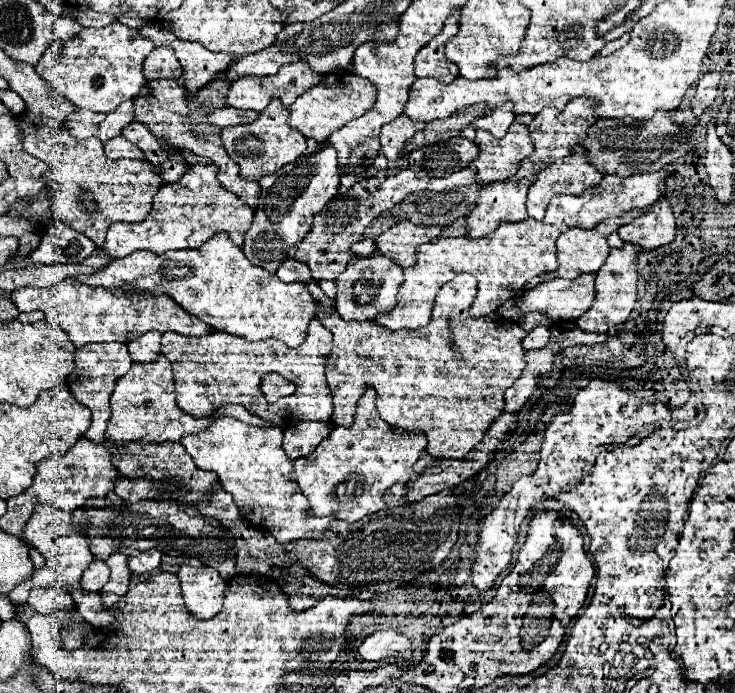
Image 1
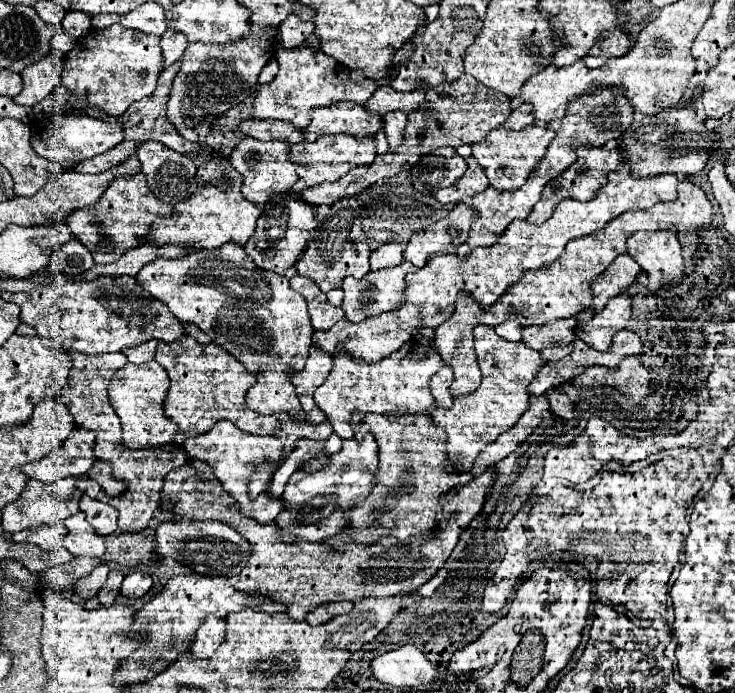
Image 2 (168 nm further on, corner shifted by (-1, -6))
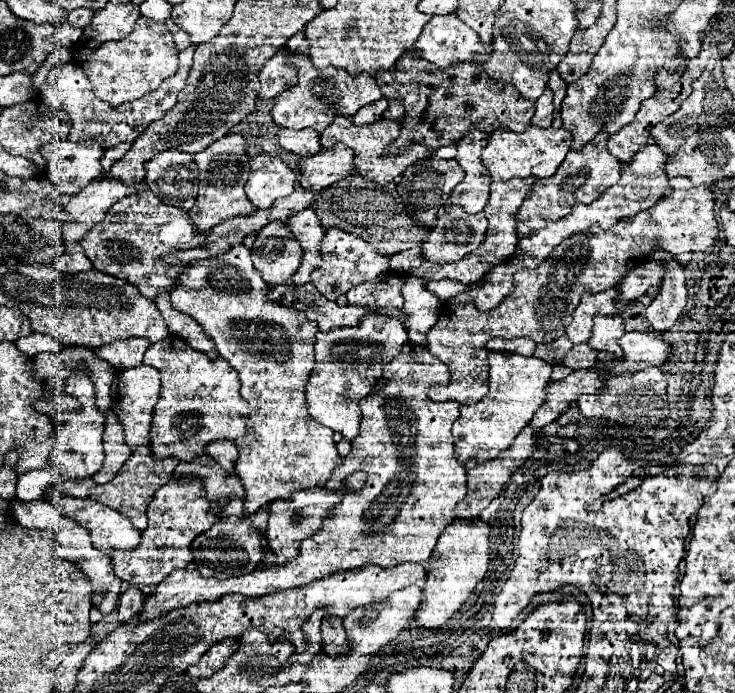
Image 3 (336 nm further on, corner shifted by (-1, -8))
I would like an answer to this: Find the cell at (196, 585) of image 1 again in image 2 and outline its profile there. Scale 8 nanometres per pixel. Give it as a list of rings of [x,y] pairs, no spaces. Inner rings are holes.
[[[216,616],[206,618],[206,622],[202,622],[196,632],[192,656],[194,658],[212,658],[216,648],[222,644],[224,636],[226,636],[226,622]]]

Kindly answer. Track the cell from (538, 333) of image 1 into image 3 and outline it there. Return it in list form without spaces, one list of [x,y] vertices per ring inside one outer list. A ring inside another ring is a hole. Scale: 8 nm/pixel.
[[[576,344],[576,346],[562,358],[562,364],[570,366],[572,370],[594,368],[594,364],[596,364],[596,350],[592,350],[588,344]]]

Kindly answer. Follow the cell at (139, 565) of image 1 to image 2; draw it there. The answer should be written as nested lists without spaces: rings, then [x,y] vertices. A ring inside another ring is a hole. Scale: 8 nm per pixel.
[[[130,572],[120,588],[120,594],[124,598],[142,598],[152,588],[152,576],[146,572]]]

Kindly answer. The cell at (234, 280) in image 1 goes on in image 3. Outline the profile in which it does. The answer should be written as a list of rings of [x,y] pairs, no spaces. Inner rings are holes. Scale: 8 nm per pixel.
[[[236,244],[218,256],[186,264],[170,290],[172,306],[178,308],[178,312],[192,316],[216,342],[218,354],[238,372],[242,382],[240,394],[252,408],[248,422],[250,432],[236,440],[238,448],[242,448],[242,456],[236,460],[236,472],[246,488],[244,510],[248,514],[254,514],[262,504],[288,498],[294,490],[324,486],[334,468],[342,464],[342,456],[336,452],[336,444],[332,440],[334,432],[310,418],[306,412],[304,392],[308,376],[314,368],[314,334],[318,332],[318,326],[310,322],[304,312],[270,300],[268,292],[270,284],[266,284],[260,272],[252,266],[250,250],[244,244]]]

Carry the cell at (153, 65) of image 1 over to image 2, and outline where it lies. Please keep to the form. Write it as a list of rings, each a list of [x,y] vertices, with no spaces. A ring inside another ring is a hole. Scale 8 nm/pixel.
[[[166,30],[162,36],[162,52],[164,52],[164,66],[170,66],[174,62],[178,62],[186,50],[188,42],[186,36],[180,34],[178,30]]]

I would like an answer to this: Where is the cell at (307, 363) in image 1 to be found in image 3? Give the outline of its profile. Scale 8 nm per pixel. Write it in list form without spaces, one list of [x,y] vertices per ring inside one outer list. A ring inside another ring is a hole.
[[[168,336],[146,350],[144,364],[158,368],[162,374],[162,394],[154,406],[150,430],[150,450],[156,458],[176,456],[184,462],[194,460],[208,442],[218,438],[236,440],[248,432],[238,372],[222,356],[208,358],[208,354],[190,348],[182,338]]]

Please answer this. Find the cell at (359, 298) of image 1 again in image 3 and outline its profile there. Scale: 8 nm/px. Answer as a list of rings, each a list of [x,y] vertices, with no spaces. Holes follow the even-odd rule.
[[[382,272],[378,280],[364,282],[346,292],[348,304],[362,306],[362,308],[402,308],[402,284],[406,282],[410,274],[398,274],[398,272]]]

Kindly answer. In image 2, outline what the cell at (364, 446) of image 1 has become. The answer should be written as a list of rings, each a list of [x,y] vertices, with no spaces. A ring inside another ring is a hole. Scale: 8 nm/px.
[[[366,434],[362,442],[344,440],[344,448],[332,454],[330,464],[318,472],[296,470],[284,490],[284,510],[278,514],[274,524],[280,528],[278,536],[282,542],[320,542],[334,536],[342,526],[346,526],[344,510],[362,502],[374,486],[374,474],[378,468],[378,448],[374,436]]]

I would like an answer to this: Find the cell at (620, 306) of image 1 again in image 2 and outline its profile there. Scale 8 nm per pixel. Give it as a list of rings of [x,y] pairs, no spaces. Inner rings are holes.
[[[626,292],[616,298],[610,298],[606,308],[598,316],[594,316],[584,326],[582,324],[576,326],[576,338],[586,342],[594,350],[606,352],[612,344],[612,336],[618,330],[626,328],[630,320],[630,306],[632,298]]]

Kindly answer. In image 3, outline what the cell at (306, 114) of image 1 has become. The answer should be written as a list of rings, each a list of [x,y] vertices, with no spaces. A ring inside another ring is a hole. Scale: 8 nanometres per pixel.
[[[334,116],[332,124],[326,126],[322,132],[320,132],[320,144],[324,148],[328,148],[330,144],[334,142],[344,142],[348,144],[348,148],[352,148],[356,154],[354,154],[354,166],[358,168],[358,172],[372,180],[372,182],[378,182],[378,184],[388,184],[392,182],[398,174],[402,174],[410,164],[422,160],[422,158],[428,158],[434,154],[434,150],[428,150],[428,148],[422,148],[420,144],[414,144],[410,146],[406,152],[400,152],[396,156],[394,150],[386,150],[388,144],[392,140],[396,140],[400,134],[400,122],[386,122],[386,120],[378,120],[370,126],[356,126],[352,122],[352,116]]]

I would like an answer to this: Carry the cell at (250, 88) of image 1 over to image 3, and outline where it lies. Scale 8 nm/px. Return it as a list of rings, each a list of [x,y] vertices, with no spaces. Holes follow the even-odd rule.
[[[292,54],[288,56],[288,62],[298,68],[298,84],[288,86],[286,92],[280,92],[274,98],[270,116],[278,126],[294,130],[312,128],[316,132],[322,132],[322,128],[326,128],[326,124],[330,124],[336,114],[352,116],[362,106],[382,98],[382,92],[372,76],[350,76],[346,70],[334,66],[320,70],[312,64],[312,58],[308,54]]]

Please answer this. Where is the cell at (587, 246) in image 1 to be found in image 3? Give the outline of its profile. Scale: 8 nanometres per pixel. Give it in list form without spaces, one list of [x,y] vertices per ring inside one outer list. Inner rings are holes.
[[[708,186],[674,188],[668,198],[658,200],[650,210],[622,218],[608,230],[592,228],[590,232],[570,236],[570,240],[558,244],[550,254],[550,260],[544,260],[538,268],[516,272],[512,292],[490,312],[478,312],[474,304],[441,310],[434,328],[430,328],[426,348],[450,368],[452,384],[432,386],[428,396],[434,402],[480,402],[488,392],[488,384],[474,384],[474,360],[480,360],[478,370],[486,370],[484,346],[490,338],[528,336],[538,344],[560,338],[572,320],[572,312],[580,304],[580,298],[586,292],[598,294],[612,288],[630,264],[642,264],[646,260],[650,244],[658,244],[658,248],[666,248],[670,254],[678,256],[684,252],[706,250],[716,238],[718,222],[714,218],[714,194]]]

